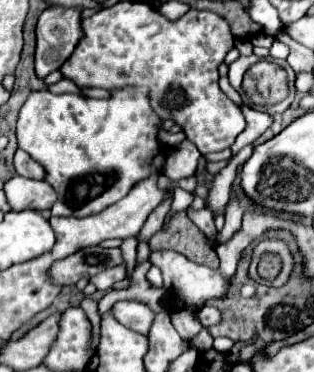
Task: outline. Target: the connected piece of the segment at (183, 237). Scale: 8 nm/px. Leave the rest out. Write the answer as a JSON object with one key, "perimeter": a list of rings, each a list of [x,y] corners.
{"perimeter":[[[187,212],[173,214],[169,228],[159,230],[149,240],[151,250],[173,250],[187,256],[191,262],[207,264],[211,268],[219,266],[219,258],[215,248],[205,244],[203,232],[189,220]]]}

